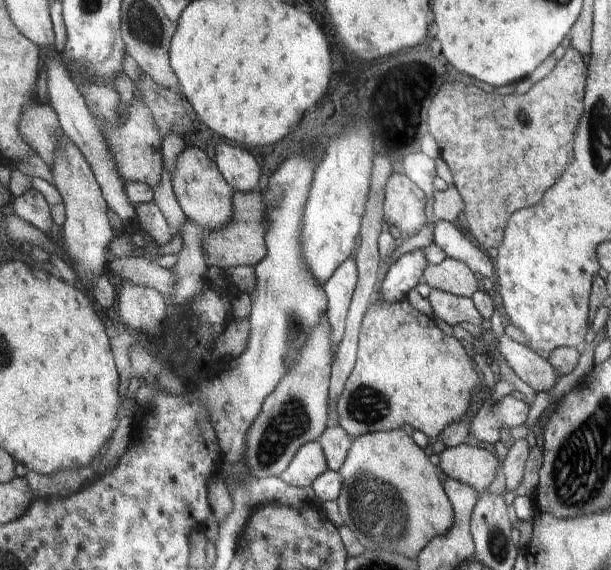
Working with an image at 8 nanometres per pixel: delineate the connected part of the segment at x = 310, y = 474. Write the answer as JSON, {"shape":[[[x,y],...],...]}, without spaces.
{"shape":[[[319,441],[305,444],[297,452],[296,459],[280,478],[293,487],[312,488],[317,478],[328,472],[327,456]]]}

